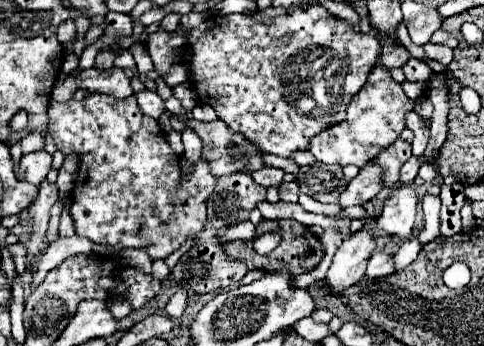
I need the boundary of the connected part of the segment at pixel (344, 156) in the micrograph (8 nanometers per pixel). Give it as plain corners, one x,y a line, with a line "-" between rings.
374,68
362,90
350,100
346,118
322,130
318,136
310,138
308,150
314,154
318,162
338,164
338,166
354,164
362,168
370,162
370,158
374,158
374,154
378,154
378,150
386,148
390,142
394,142
400,136
400,132
406,128
404,114
410,112
412,108
414,108
414,100
410,100
404,94
402,84
394,82
388,70

